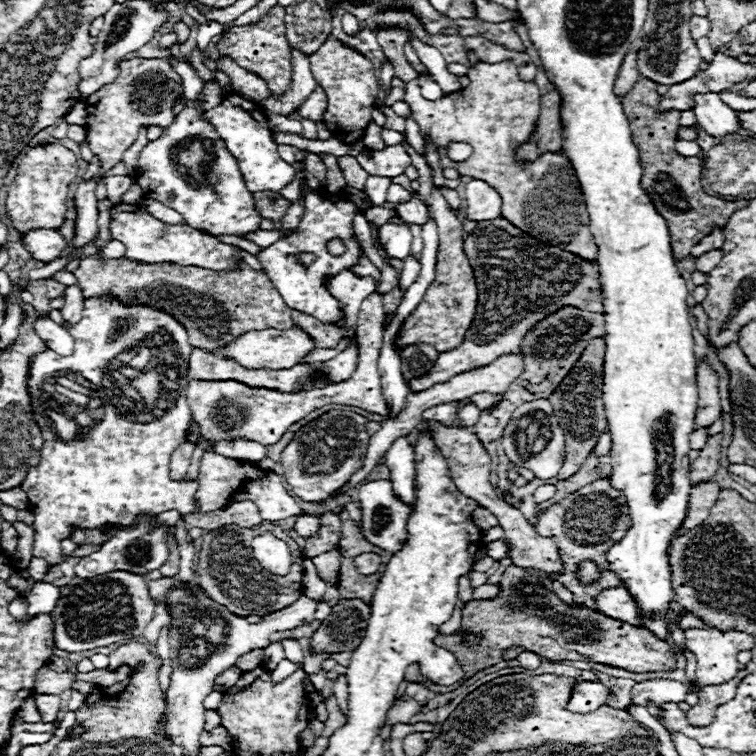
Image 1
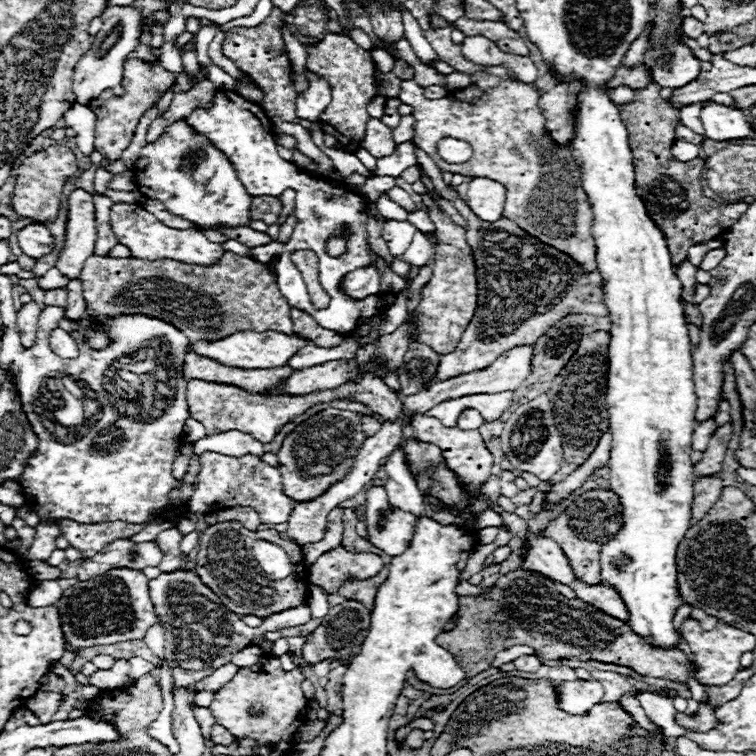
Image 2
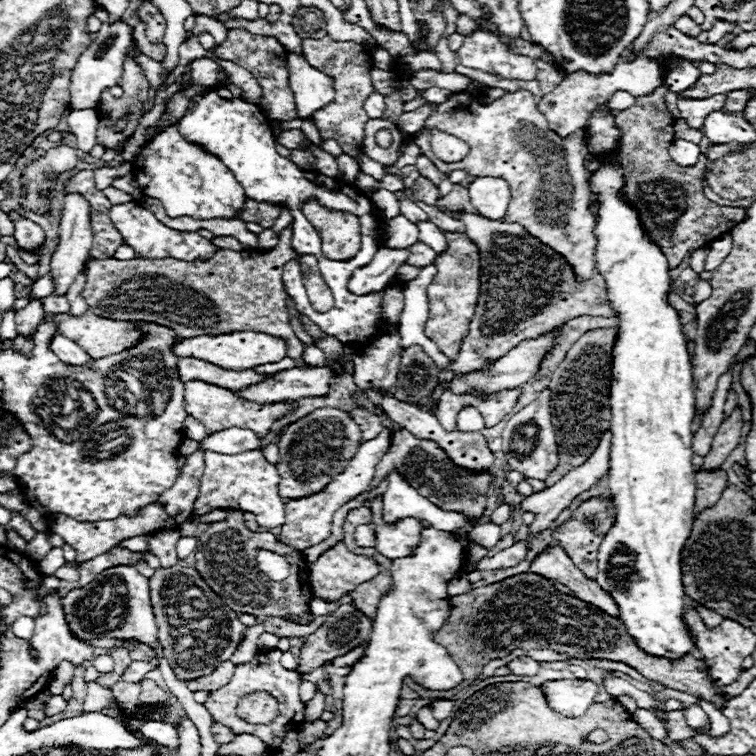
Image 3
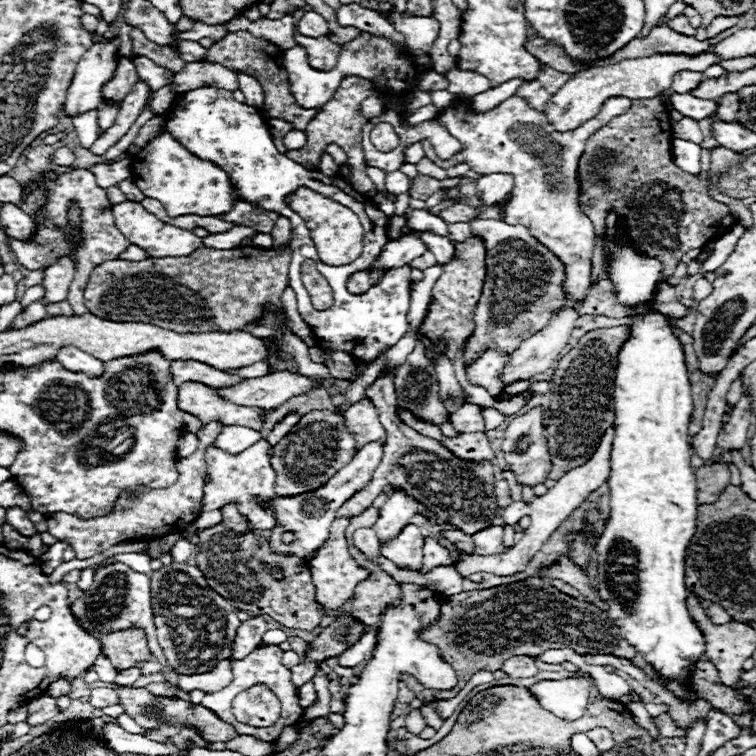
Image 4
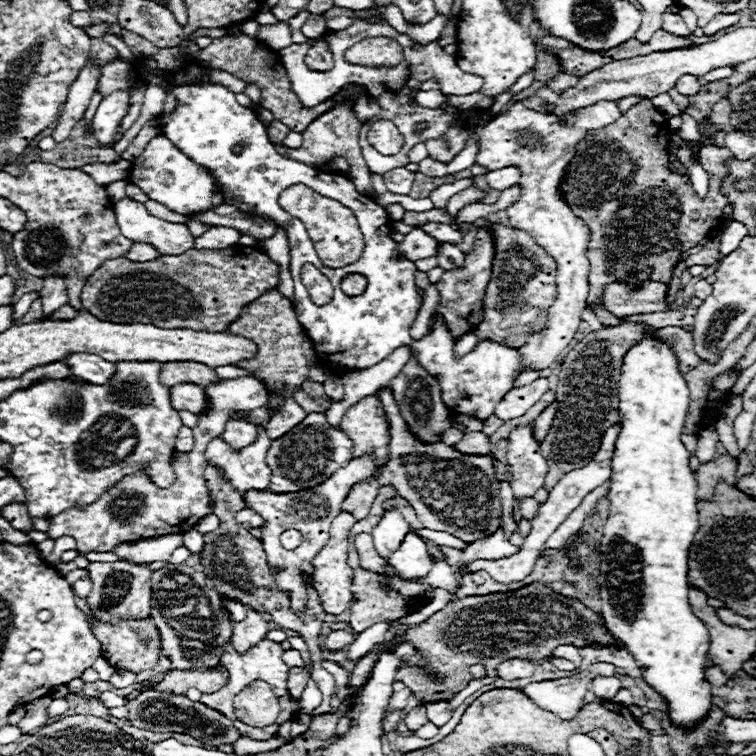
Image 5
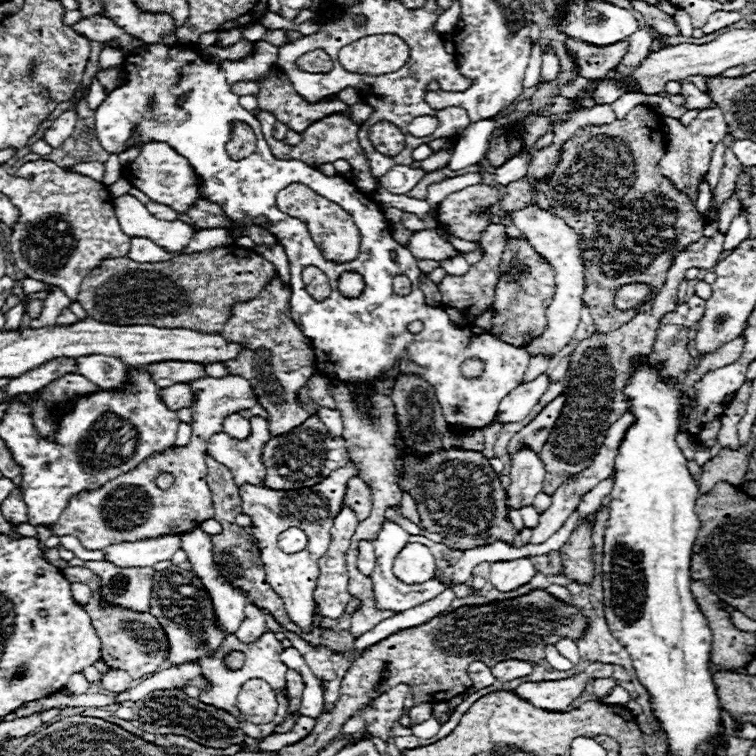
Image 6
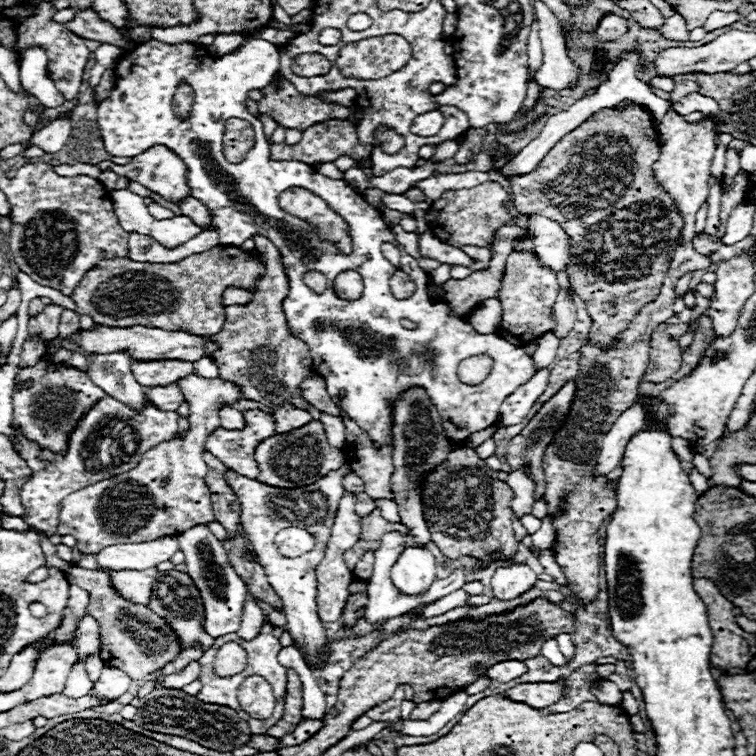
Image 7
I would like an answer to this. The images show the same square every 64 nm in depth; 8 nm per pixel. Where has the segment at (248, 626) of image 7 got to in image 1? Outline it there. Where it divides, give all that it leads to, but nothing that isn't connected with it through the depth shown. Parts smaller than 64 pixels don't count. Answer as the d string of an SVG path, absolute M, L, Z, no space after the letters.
M256 648L254 652L248 652L236 666L242 672L250 672L250 670L254 670L254 668L258 668L262 664L262 658L264 658L264 650L262 648Z

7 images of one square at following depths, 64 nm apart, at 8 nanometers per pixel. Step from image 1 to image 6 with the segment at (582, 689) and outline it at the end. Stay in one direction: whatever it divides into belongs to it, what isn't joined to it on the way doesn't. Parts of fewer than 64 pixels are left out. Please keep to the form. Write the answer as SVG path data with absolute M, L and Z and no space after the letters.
M594 662L584 672L564 678L564 680L546 680L546 682L526 682L514 692L530 704L550 710L550 712L568 712L574 700L582 694L582 688L590 678L608 678L614 672L614 664Z

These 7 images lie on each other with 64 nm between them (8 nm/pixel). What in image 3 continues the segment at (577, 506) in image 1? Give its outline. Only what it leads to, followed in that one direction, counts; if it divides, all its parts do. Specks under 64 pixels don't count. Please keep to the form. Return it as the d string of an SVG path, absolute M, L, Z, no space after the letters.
M588 498L588 500L580 502L580 506L572 512L572 516L564 524L560 524L556 530L552 530L552 538L568 552L570 560L574 562L576 568L582 570L584 576L588 576L590 580L596 580L596 574L598 574L596 552L598 552L598 546L602 544L604 536L614 526L614 522L616 522L616 508L614 508L612 500Z

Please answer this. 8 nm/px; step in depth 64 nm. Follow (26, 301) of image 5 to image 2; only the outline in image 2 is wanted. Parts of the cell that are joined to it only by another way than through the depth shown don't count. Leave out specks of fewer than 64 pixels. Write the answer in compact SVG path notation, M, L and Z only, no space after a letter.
M50 268L42 278L40 278L40 286L44 290L48 288L60 288L60 286L66 286L70 280L58 270L58 268Z

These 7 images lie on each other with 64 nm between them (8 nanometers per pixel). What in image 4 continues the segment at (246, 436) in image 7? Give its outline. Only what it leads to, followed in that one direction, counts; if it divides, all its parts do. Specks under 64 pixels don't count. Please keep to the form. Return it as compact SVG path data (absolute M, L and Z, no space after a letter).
M264 438L240 454L228 454L228 452L222 452L220 448L210 446L206 450L206 466L208 466L206 470L208 480L204 484L202 512L216 510L226 504L236 504L238 510L248 518L250 528L270 530L278 524L274 510L262 508L260 504L260 502L270 502L276 496L274 492L276 472L268 460L268 442Z

